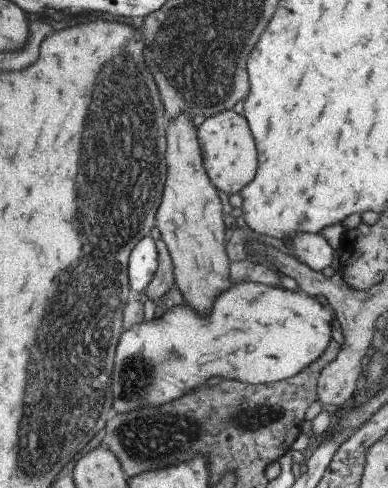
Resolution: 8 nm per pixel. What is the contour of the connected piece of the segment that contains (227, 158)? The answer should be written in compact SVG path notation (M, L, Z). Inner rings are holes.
M234 110L216 113L204 120L197 128L197 137L201 146L204 168L218 190L226 194L238 194L246 184L254 180L256 146L244 116L236 114Z

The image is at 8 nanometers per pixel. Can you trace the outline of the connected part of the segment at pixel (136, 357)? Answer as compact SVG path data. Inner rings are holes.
M252 282L234 284L228 292L222 292L220 300L214 300L210 324L208 318L202 318L198 312L188 308L188 304L174 306L166 310L160 320L142 321L122 332L114 364L113 409L119 415L158 404L162 406L186 392L192 392L212 376L234 378L248 385L270 384L296 376L326 350L332 339L334 316L335 312L322 298Z

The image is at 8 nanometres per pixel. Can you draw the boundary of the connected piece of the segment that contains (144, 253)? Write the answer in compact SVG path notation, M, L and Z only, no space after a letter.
M150 236L140 240L129 254L128 276L133 294L144 293L158 268L156 244Z

